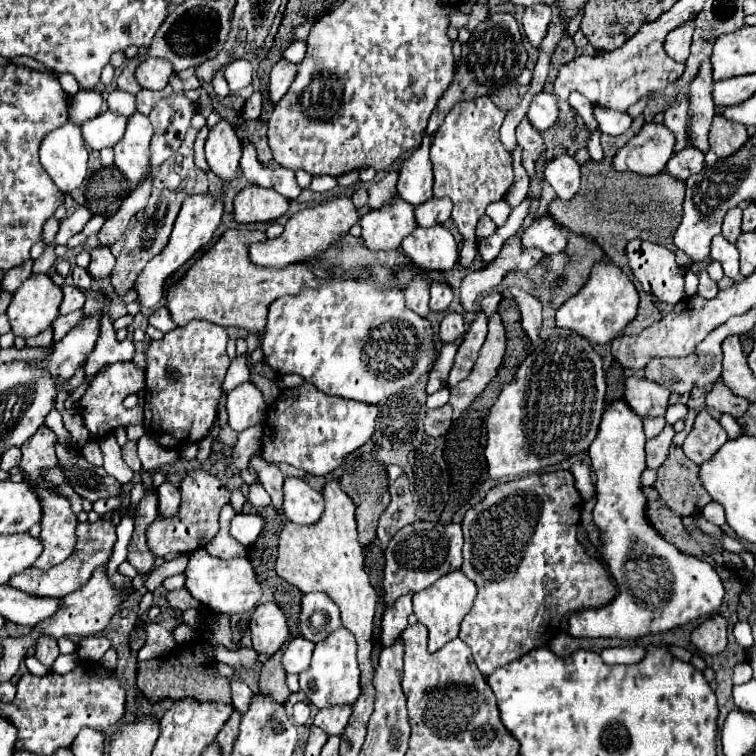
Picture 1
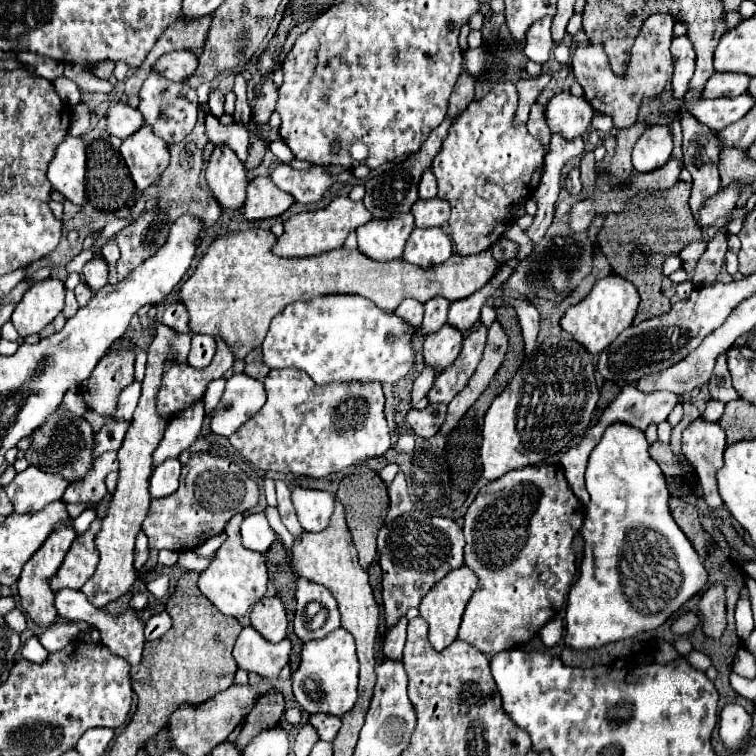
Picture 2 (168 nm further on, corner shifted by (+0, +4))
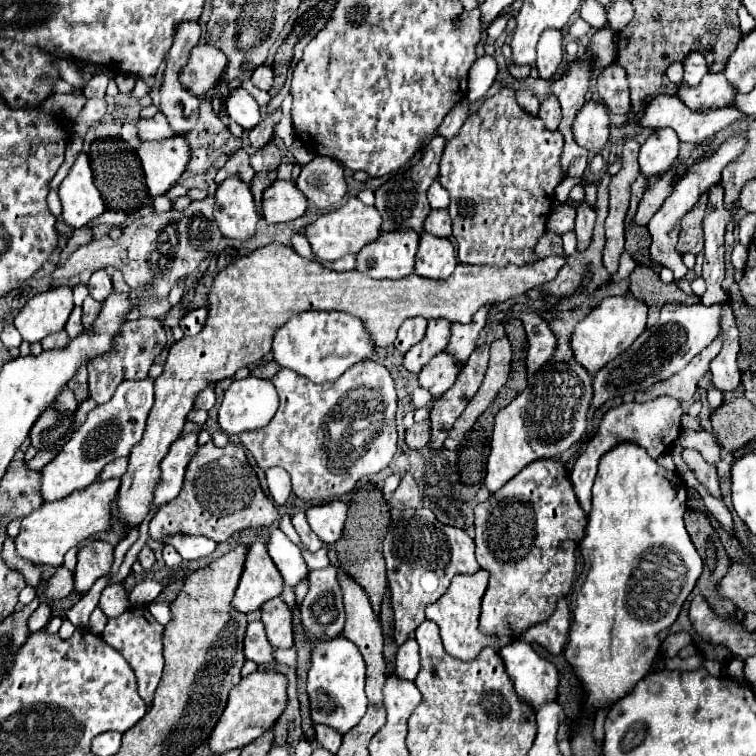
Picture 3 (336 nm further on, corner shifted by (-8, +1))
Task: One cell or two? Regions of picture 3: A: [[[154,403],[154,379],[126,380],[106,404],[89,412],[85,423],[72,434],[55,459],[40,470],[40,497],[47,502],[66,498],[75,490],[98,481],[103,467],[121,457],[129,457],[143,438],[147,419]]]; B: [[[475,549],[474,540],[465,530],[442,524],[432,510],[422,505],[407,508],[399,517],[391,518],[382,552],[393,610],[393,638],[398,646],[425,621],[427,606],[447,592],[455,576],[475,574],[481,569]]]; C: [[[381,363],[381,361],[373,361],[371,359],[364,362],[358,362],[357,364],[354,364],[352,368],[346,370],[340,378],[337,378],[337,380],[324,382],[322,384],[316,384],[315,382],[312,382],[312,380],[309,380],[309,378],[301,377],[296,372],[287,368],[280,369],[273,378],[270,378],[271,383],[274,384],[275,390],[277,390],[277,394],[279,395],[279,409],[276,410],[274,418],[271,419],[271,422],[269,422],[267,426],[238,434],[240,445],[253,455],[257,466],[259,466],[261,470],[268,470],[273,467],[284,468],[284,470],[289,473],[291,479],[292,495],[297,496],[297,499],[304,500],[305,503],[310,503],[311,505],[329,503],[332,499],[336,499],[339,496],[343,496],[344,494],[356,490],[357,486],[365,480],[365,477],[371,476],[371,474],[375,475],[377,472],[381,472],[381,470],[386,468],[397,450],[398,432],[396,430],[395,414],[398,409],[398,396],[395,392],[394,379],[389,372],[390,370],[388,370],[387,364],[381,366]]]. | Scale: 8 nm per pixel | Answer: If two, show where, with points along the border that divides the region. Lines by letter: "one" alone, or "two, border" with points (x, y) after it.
A: one
B: one
C: one

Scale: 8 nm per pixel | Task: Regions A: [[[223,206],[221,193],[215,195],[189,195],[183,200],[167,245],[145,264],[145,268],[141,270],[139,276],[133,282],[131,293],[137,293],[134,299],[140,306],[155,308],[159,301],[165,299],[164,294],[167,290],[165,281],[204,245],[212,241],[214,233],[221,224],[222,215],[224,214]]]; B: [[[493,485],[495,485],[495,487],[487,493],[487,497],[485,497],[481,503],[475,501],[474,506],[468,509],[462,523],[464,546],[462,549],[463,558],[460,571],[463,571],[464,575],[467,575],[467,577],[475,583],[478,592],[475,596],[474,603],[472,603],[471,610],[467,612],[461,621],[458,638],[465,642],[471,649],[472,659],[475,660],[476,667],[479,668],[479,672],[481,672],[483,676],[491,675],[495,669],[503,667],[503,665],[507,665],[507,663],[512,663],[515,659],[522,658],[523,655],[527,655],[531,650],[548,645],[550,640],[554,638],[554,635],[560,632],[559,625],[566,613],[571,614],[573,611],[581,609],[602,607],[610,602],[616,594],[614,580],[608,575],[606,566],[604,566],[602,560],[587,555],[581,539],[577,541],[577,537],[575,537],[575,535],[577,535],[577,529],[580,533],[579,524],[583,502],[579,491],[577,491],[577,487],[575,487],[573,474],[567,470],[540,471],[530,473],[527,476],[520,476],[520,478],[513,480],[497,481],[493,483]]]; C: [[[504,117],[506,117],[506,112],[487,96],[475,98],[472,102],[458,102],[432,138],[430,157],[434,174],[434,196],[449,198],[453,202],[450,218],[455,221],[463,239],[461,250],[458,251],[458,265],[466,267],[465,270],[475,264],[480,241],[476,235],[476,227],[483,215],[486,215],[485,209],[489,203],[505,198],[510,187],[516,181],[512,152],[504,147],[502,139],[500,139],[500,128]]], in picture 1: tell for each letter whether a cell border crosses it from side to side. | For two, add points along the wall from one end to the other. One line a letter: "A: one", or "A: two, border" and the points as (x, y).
A: one
B: one
C: one

